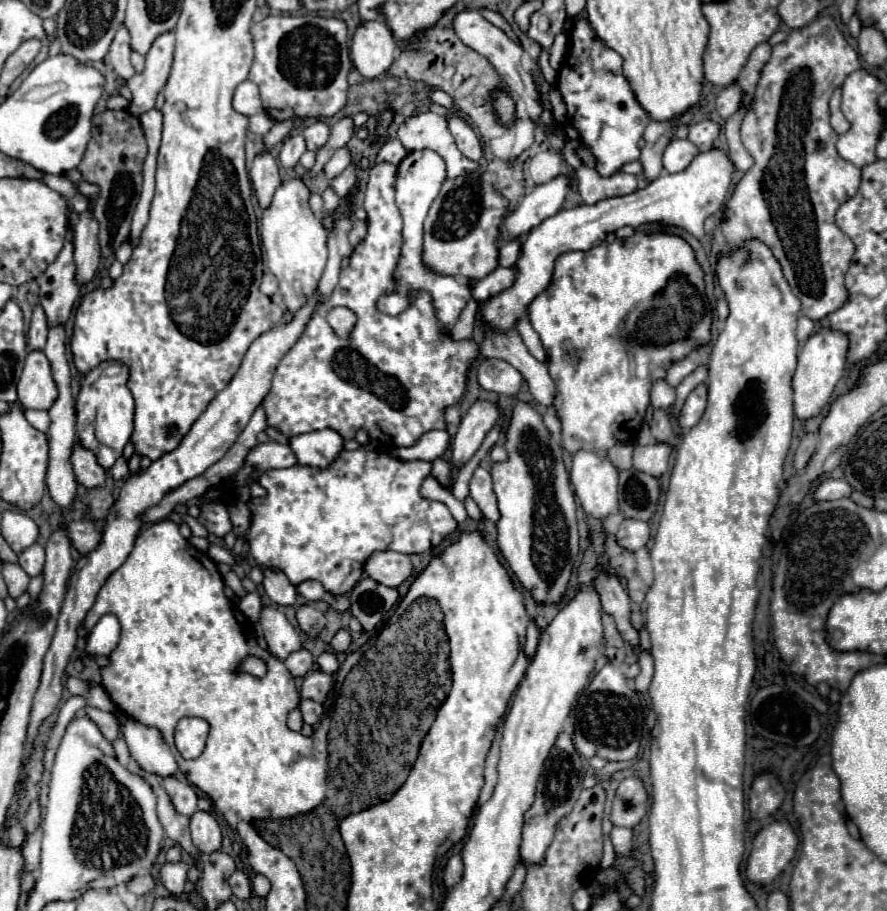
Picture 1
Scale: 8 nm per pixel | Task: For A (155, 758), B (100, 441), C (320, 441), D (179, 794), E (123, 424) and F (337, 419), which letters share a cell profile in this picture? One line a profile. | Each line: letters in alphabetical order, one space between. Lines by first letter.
A
B E
C
D
F

